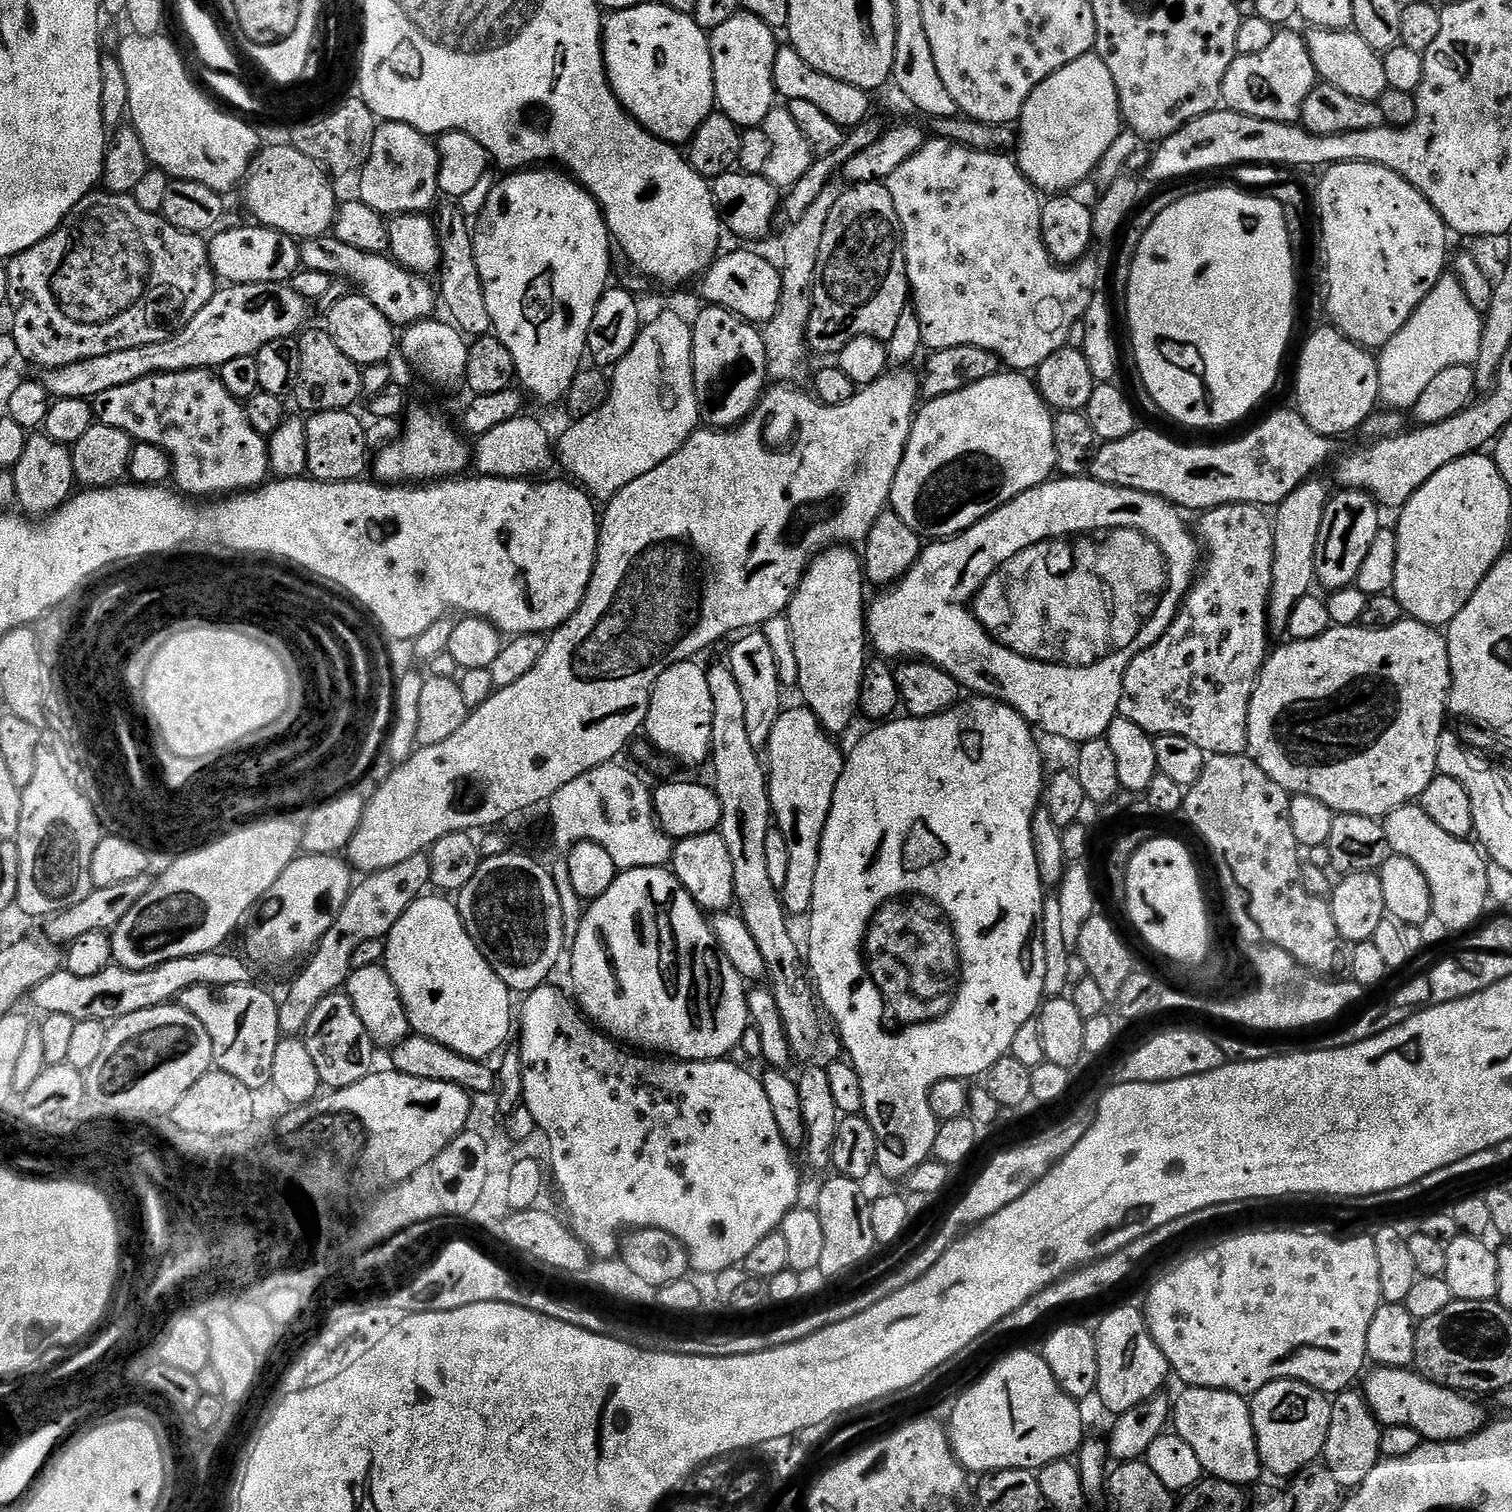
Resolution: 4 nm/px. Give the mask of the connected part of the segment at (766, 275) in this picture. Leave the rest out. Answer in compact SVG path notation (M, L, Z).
M726 252L717 255L712 265L699 277L703 303L713 308L730 310L749 324L768 324L770 318L774 318L774 310L778 310L778 298L782 298L779 267L756 252Z

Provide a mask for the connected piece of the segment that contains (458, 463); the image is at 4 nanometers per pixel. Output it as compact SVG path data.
M414 408L407 413L404 437L386 445L377 456L375 453L375 479L389 486L412 486L417 482L439 482L459 477L465 471L463 468L470 464L470 448L464 445L465 437L459 431L456 433L442 417L424 408Z

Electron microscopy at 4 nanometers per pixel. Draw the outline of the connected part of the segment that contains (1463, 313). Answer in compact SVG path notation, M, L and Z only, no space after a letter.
M1451 274L1440 277L1440 281L1422 298L1414 314L1379 349L1376 365L1378 366L1379 403L1388 410L1410 410L1418 402L1422 390L1442 374L1442 370L1450 370L1450 366L1472 366L1479 354L1479 343L1483 336L1483 319L1474 306L1470 306L1470 298Z

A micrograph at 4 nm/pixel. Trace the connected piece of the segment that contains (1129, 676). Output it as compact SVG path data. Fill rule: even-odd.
M1223 504L1217 508L1209 508L1207 512L1199 517L1200 520L1194 524L1194 535L1202 545L1202 560L1208 565L1203 565L1202 571L1195 577L1194 583L1184 602L1180 606L1180 611L1173 618L1172 624L1146 650L1139 652L1130 662L1130 666L1124 675L1122 682L1122 698L1120 699L1119 715L1126 717L1130 722L1135 722L1142 726L1142 730L1149 732L1154 738L1158 736L1177 736L1186 738L1189 742L1194 742L1205 754L1214 756L1242 756L1248 752L1248 711L1250 710L1250 698L1260 679L1260 668L1270 655L1268 648L1268 598L1272 589L1272 567L1274 566L1274 534L1272 533L1272 520L1264 517L1265 509L1254 504Z

